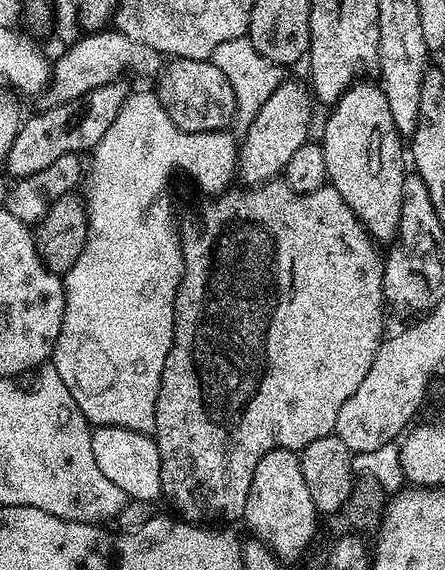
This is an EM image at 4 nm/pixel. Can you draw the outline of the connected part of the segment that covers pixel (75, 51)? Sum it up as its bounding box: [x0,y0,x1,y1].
[39,29,163,108]

